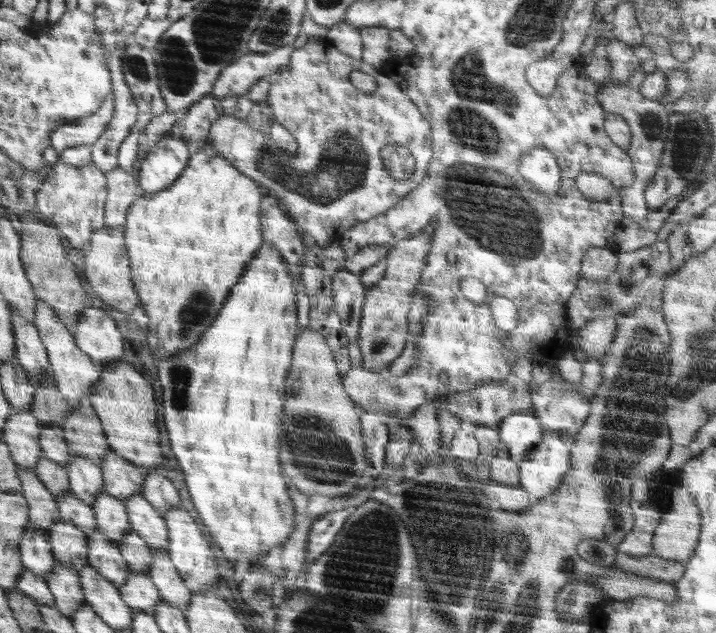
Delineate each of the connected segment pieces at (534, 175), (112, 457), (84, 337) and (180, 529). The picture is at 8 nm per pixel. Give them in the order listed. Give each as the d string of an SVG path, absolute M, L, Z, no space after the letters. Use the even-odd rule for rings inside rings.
M533 148L526 160L522 158L522 168L519 168L519 172L535 186L536 192L549 197L557 193L561 170L555 155L548 148Z
M110 451L102 467L105 474L105 490L126 502L135 494L143 494L148 471L134 462L122 458L116 451Z
M88 307L81 316L80 324L73 327L75 338L78 346L84 350L90 357L102 366L108 366L118 362L118 360L126 360L126 342L124 334L120 331L118 322L114 320L111 314L108 314L104 309Z
M184 507L173 508L169 513L163 515L167 520L168 528L170 529L170 548L171 559L179 568L179 571L186 580L186 586L192 591L205 591L210 589L215 591L218 582L218 570L216 570L216 554L212 552L212 544L206 538L202 530L198 530L198 524L190 518L188 511Z

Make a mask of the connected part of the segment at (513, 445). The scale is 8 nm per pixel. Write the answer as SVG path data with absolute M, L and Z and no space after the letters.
M532 410L512 413L500 422L499 437L502 444L510 450L510 458L522 463L526 452L544 438L540 421Z

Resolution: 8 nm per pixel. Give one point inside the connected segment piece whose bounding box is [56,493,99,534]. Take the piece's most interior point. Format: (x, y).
(73, 508)

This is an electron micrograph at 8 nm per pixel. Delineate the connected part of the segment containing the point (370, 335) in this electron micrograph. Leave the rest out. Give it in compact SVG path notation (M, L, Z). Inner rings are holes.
M423 231L401 240L393 246L380 244L361 248L354 256L343 259L342 268L359 276L360 282L368 288L358 330L358 346L366 370L382 370L400 357L409 336L409 306L421 282L422 268L430 252L429 232Z

